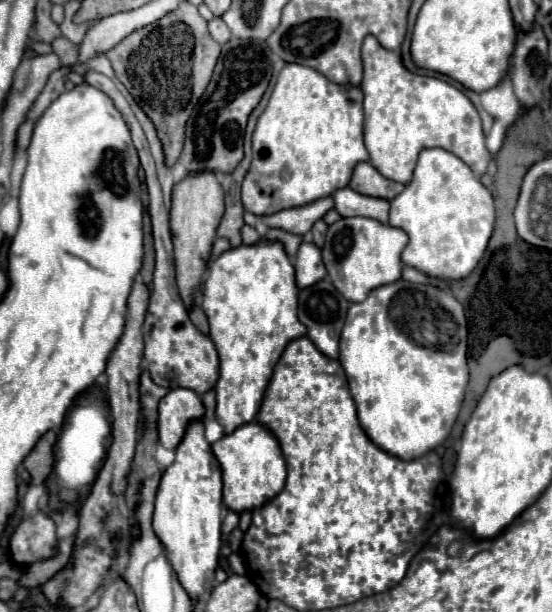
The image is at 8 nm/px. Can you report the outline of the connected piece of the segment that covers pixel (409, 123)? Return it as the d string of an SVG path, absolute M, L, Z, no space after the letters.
M369 35L361 49L363 59L363 83L365 95L365 147L369 161L391 181L407 185L413 177L415 161L425 147L443 147L457 155L471 167L475 175L483 175L493 161L493 155L485 147L485 135L481 119L473 103L447 81L435 77L423 77L407 71L401 59L379 45Z

